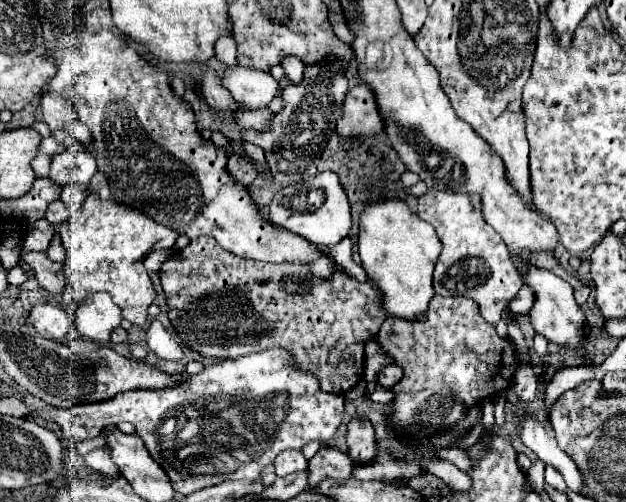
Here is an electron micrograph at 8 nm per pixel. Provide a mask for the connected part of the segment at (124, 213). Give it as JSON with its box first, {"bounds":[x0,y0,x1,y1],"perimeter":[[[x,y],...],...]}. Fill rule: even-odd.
{"bounds":[56,193,178,325],"perimeter":[[[92,193],[86,197],[80,213],[72,215],[64,227],[60,225],[59,233],[66,251],[64,274],[68,285],[66,293],[56,297],[56,301],[68,305],[72,301],[82,301],[90,293],[106,291],[122,309],[124,319],[132,325],[144,325],[148,319],[148,305],[154,303],[156,291],[142,259],[154,249],[174,245],[178,237],[176,231],[168,231],[168,227],[148,219],[148,215],[140,215],[140,211],[132,211],[132,207],[124,207],[112,199],[100,199]]]}

